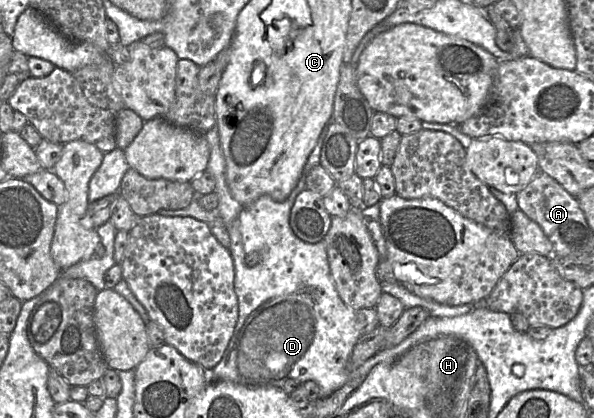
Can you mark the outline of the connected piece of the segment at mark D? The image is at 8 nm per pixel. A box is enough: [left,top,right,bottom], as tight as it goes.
[161,125,399,398]

